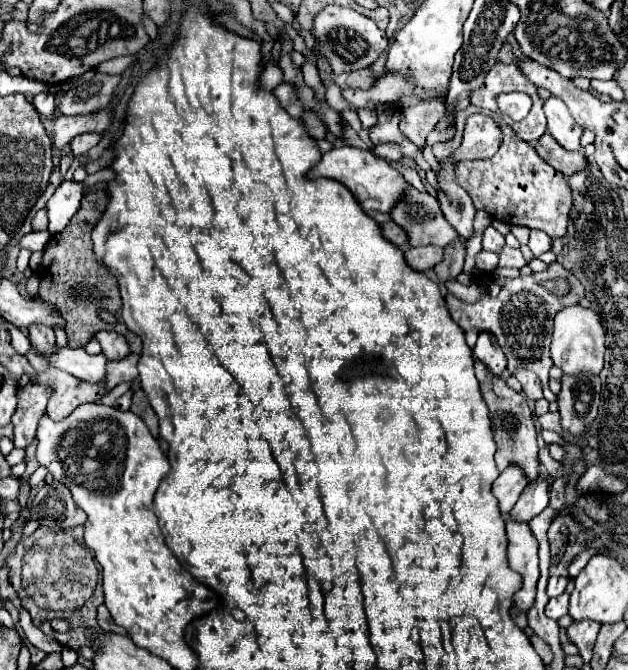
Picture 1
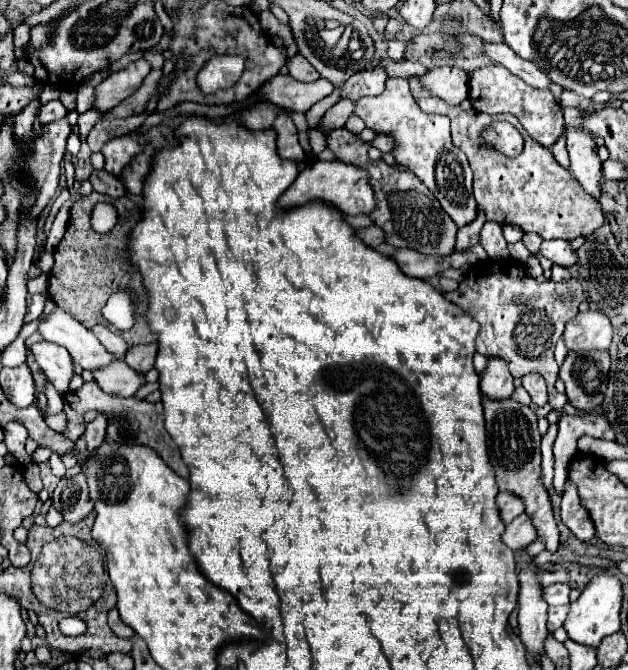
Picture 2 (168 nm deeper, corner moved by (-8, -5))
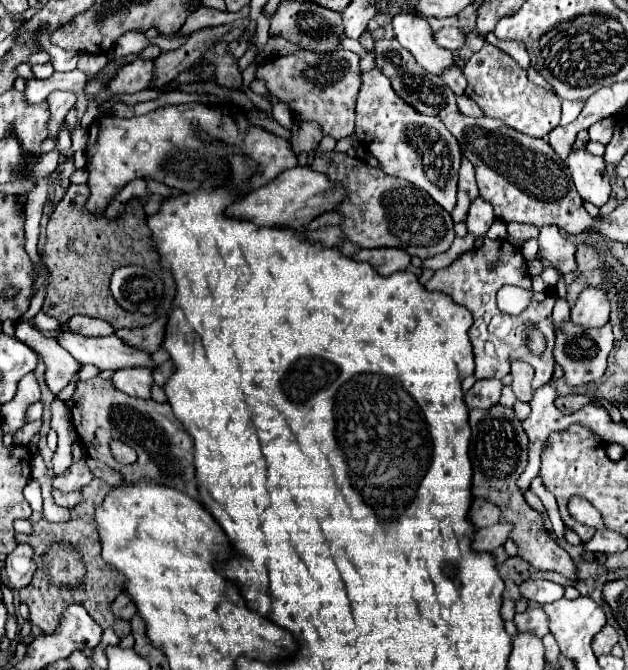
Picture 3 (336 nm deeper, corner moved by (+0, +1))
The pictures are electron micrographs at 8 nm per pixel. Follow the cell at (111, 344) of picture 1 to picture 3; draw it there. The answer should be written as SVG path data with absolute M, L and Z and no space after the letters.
M74 315L72 319L66 321L66 325L62 325L64 329L72 329L76 333L82 335L90 335L90 337L106 337L106 335L114 335L114 329L102 321L102 319L94 319L94 317L84 317L84 315Z

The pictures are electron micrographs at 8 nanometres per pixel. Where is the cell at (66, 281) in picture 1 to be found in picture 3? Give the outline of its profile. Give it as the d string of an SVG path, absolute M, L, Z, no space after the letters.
M70 185L64 199L50 215L46 227L46 243L42 249L42 261L50 271L50 283L46 287L42 309L50 317L56 317L60 323L66 323L74 315L90 315L108 321L114 329L144 327L154 321L154 317L150 319L146 315L130 315L124 311L110 295L108 283L118 265L144 265L144 255L148 255L148 261L156 261L156 255L150 249L150 229L146 225L146 215L128 217L126 205L122 215L106 221L106 215L88 213L84 209L86 201L88 185Z

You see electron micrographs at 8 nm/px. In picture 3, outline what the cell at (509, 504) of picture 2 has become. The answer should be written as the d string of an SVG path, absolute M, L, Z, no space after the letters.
M476 501L470 507L470 519L476 525L476 529L488 527L488 525L496 525L500 521L500 509L496 509L496 505L492 505L490 501Z

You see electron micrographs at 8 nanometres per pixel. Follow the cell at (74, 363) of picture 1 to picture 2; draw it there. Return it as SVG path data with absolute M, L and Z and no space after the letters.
M116 359L116 363L110 363L108 367L100 367L100 371L92 371L92 373L100 389L104 389L110 395L134 397L136 391L144 385L144 375L130 369L122 359Z

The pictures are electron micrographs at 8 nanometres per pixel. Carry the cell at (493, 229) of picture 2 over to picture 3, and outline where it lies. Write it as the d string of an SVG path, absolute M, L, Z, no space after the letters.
M480 197L474 199L472 205L470 205L470 211L468 211L468 219L466 219L468 233L472 233L474 239L486 237L486 233L488 233L492 221L494 221L492 205L488 205L486 201L482 201Z

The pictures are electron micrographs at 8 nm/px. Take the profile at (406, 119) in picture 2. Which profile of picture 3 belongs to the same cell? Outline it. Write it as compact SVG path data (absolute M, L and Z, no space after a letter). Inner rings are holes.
M372 69L362 75L362 89L356 103L356 131L354 135L362 139L366 149L382 165L382 171L394 177L402 177L420 189L428 191L430 197L446 211L456 205L458 193L458 171L460 171L460 145L456 137L446 129L438 117L428 117L412 109L402 101L392 89L388 77L380 69ZM418 133L432 133L430 145L418 145Z

